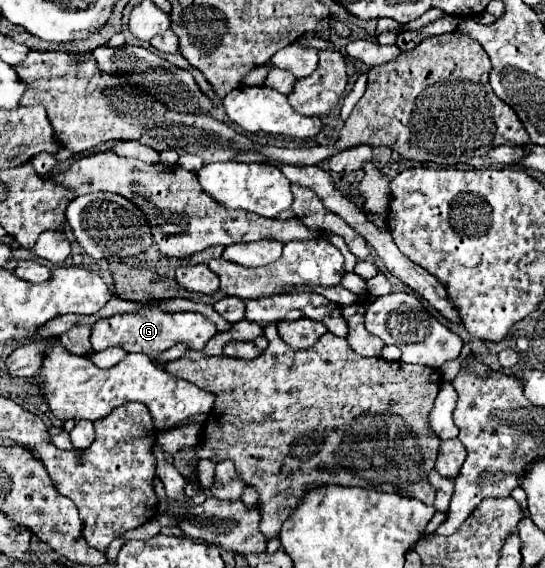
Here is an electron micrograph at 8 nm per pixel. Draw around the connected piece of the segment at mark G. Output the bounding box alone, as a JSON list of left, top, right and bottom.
[90,308,216,358]

